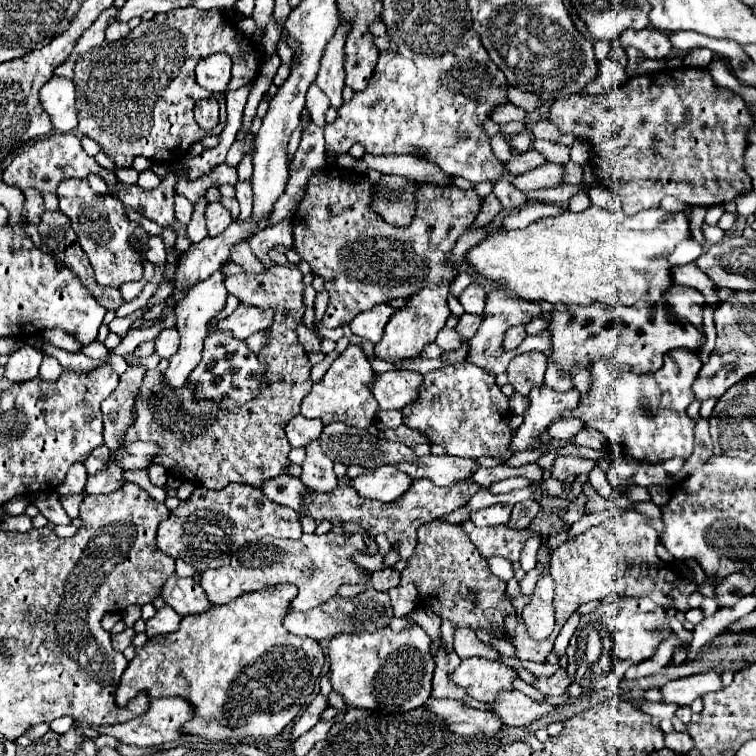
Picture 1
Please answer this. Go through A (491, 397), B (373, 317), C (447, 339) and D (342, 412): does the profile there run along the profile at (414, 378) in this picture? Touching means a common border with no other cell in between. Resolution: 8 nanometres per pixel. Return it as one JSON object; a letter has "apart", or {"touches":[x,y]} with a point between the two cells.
{"A":{"touches":[417,394]},"B":"apart","C":"apart","D":{"touches":[372,393]}}

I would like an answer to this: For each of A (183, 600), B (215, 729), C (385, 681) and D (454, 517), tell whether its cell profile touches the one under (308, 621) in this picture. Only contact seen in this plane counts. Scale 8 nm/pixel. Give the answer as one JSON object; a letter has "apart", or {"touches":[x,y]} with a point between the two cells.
{"A":"apart","B":{"touches":[294,633]},"C":{"touches":[358,633]},"D":"apart"}

